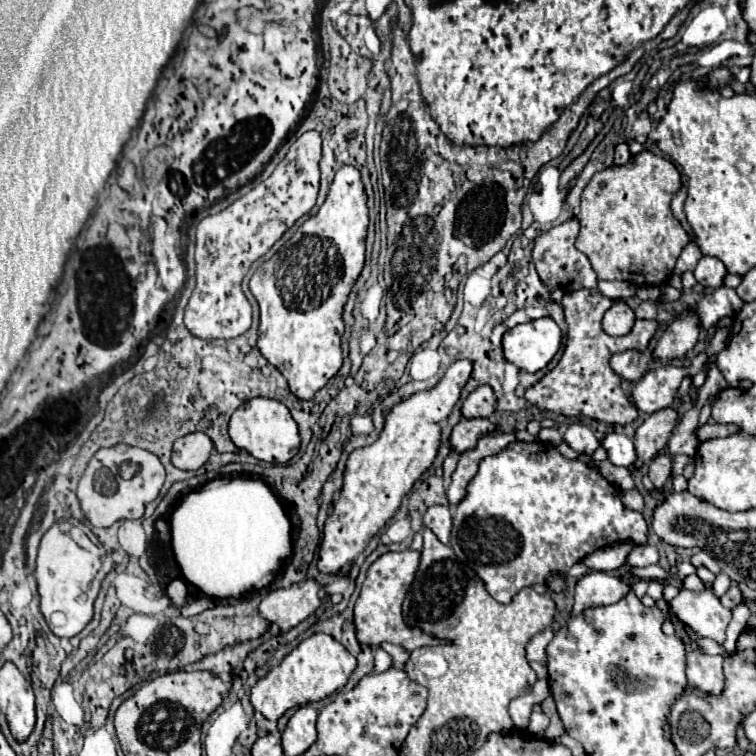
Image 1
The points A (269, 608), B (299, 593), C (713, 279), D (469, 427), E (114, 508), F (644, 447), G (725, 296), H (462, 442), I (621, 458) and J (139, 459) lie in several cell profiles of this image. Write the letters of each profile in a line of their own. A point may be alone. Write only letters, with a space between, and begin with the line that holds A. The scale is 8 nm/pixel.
A B
C
D H
E J
F
G
I

